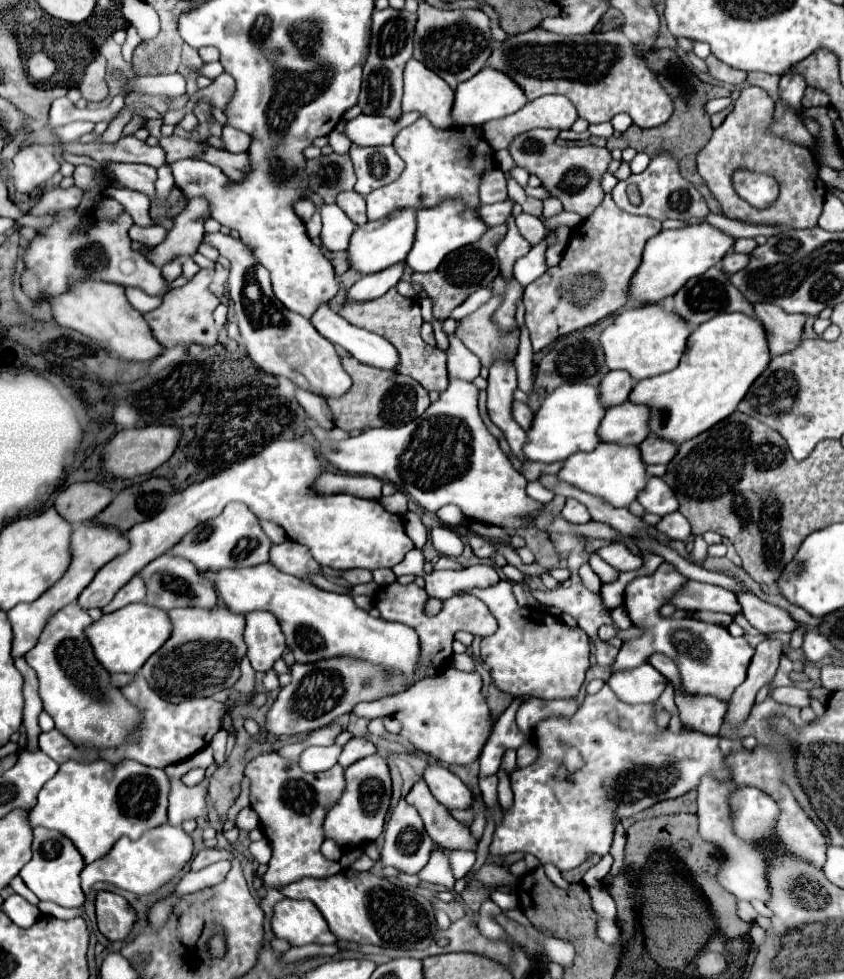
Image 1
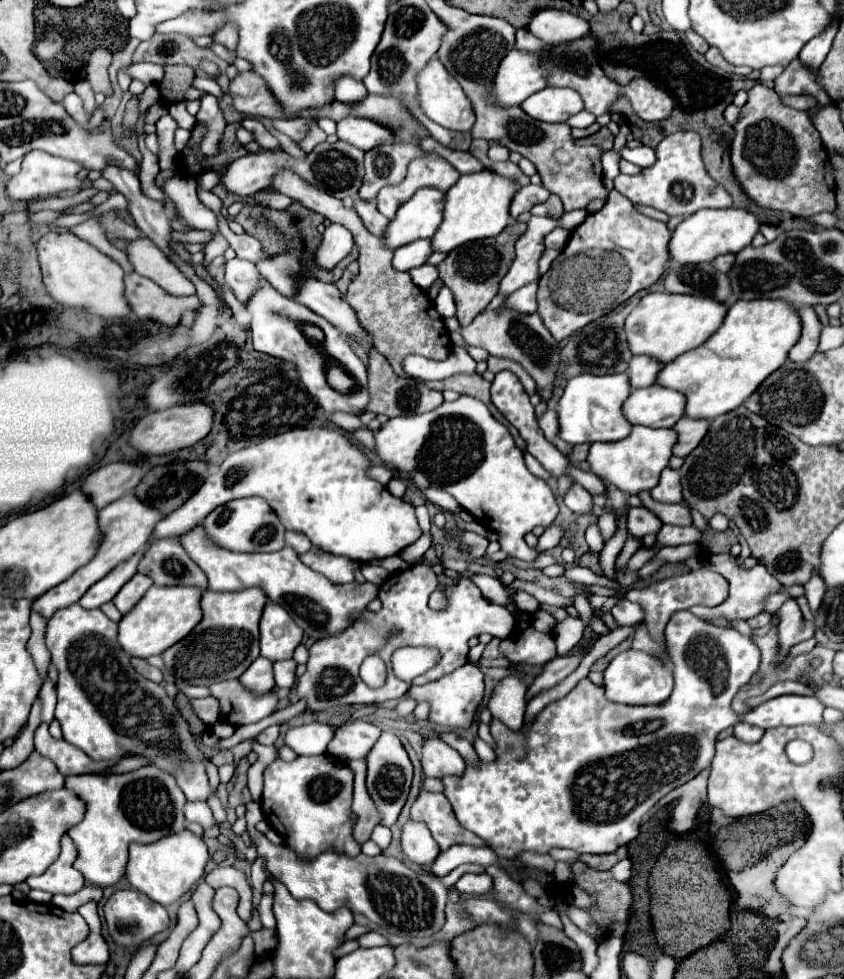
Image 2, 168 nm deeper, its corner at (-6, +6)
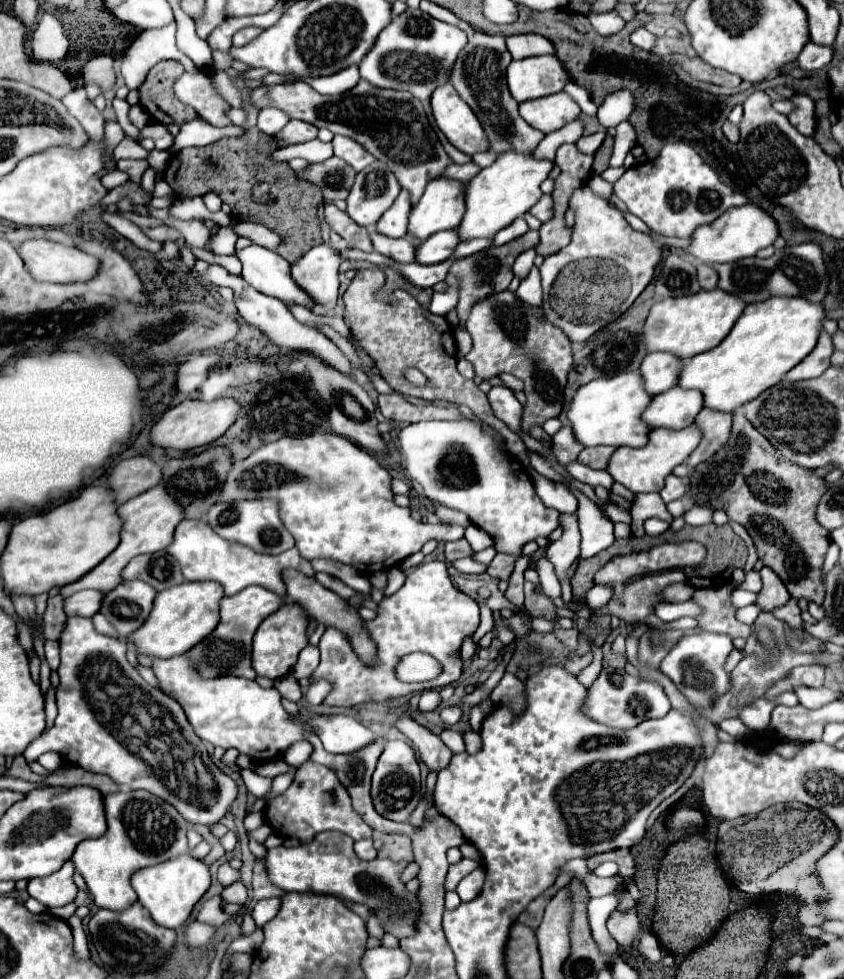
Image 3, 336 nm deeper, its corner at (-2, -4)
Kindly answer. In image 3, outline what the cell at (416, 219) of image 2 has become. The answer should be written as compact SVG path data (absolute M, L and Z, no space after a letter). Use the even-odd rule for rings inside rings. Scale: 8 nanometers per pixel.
M435 178L427 184L425 194L409 214L409 234L427 240L439 230L461 224L465 212L465 182Z

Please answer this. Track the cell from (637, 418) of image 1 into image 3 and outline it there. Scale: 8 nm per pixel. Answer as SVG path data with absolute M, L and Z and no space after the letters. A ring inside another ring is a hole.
M673 386L671 390L651 400L647 410L643 412L643 420L653 428L679 430L683 426L691 426L701 408L703 394L699 390L685 390L681 386Z

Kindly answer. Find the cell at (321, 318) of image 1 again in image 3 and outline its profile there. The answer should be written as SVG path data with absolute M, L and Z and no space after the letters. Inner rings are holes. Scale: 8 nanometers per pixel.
M251 244L243 250L235 250L235 256L243 264L243 278L259 292L279 298L283 302L295 302L307 306L307 294L295 286L289 274L289 262L277 252Z

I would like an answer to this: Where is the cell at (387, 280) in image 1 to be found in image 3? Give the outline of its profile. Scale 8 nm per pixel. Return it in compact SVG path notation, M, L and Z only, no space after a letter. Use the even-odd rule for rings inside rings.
M443 230L435 232L431 238L427 238L419 248L417 248L417 262L421 264L437 264L447 260L453 252L455 246L459 244L459 234L455 230Z

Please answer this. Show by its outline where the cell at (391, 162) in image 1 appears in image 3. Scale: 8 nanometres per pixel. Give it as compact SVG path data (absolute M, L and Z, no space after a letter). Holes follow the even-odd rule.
M375 160L371 166L367 166L367 170L361 170L357 174L355 184L347 196L347 214L361 226L373 226L381 218L381 214L393 204L399 190L401 188L395 180L395 174L391 174L391 170L383 162Z

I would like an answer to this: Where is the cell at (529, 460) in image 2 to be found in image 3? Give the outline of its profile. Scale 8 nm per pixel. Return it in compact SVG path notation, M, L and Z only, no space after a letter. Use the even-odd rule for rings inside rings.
M563 483L575 494L578 500L578 522L581 534L581 554L579 558L591 558L601 550L609 548L615 540L613 536L613 522L587 498L585 494L568 483Z

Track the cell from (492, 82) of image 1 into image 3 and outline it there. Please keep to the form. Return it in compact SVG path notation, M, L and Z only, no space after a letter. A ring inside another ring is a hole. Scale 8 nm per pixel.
M555 54L513 60L507 68L511 96L517 102L561 92L569 82L569 72Z

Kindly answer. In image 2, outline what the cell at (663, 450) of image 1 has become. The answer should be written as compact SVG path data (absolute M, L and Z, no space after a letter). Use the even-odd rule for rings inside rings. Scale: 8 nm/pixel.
M683 416L673 426L673 430L677 432L677 442L673 446L673 454L685 458L695 448L695 444L705 436L707 428L709 428L707 420L691 420L691 418Z

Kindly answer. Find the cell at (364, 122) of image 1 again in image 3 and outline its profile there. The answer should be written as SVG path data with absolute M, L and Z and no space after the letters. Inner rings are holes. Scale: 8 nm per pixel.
M335 136L333 146L335 146L335 156L345 160L355 172L361 172L365 166L369 166L375 160L371 154L363 150L363 146L359 146L355 140L347 136Z

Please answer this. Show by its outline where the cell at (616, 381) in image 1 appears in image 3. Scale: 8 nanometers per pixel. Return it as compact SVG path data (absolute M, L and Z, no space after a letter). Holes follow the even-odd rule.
M651 352L641 366L645 388L649 394L661 394L673 388L679 380L683 360L671 352Z

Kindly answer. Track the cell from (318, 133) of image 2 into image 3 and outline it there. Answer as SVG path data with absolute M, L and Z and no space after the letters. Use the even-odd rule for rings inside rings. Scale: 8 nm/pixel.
M291 120L279 134L277 134L277 144L287 146L287 144L297 144L297 142L307 142L317 136L317 126L303 122L303 120Z

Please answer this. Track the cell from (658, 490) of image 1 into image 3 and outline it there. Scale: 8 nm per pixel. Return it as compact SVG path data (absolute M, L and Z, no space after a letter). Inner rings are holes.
M669 474L669 476L665 478L665 488L661 490L663 502L667 504L667 502L671 502L671 500L677 500L677 498L681 498L683 494L685 494L685 482L683 482L681 478L677 478L675 474Z

